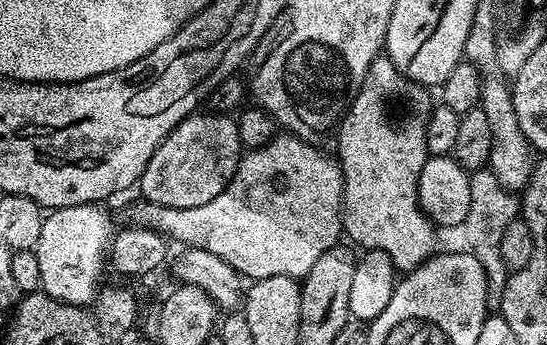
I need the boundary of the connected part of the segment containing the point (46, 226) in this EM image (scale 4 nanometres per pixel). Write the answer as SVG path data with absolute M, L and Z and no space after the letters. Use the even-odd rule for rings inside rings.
M101 204L64 206L58 210L50 209L45 214L35 251L39 260L40 289L55 300L88 307L89 301L98 297L115 237L113 222L105 208Z

